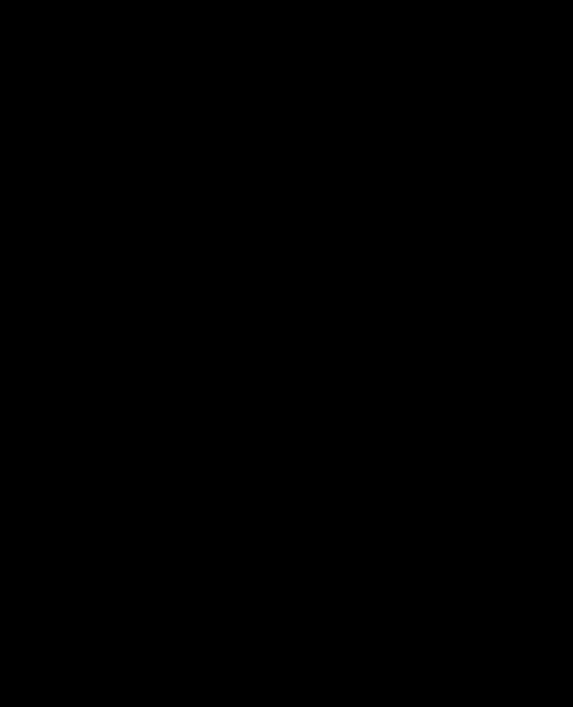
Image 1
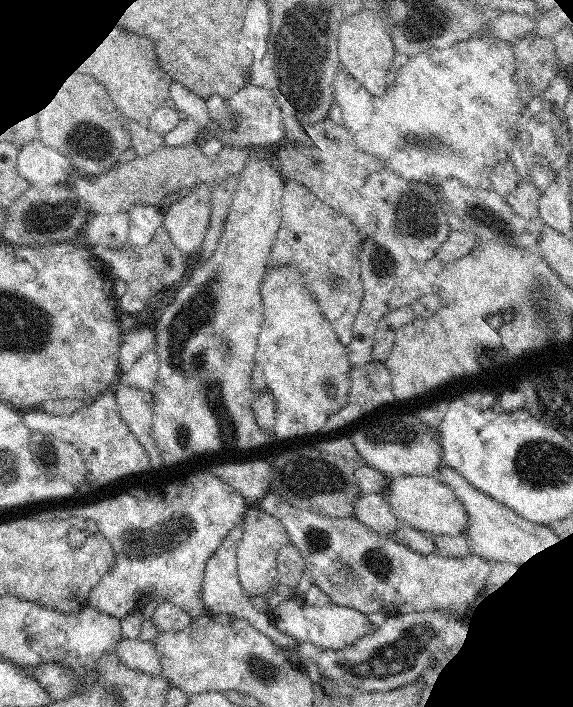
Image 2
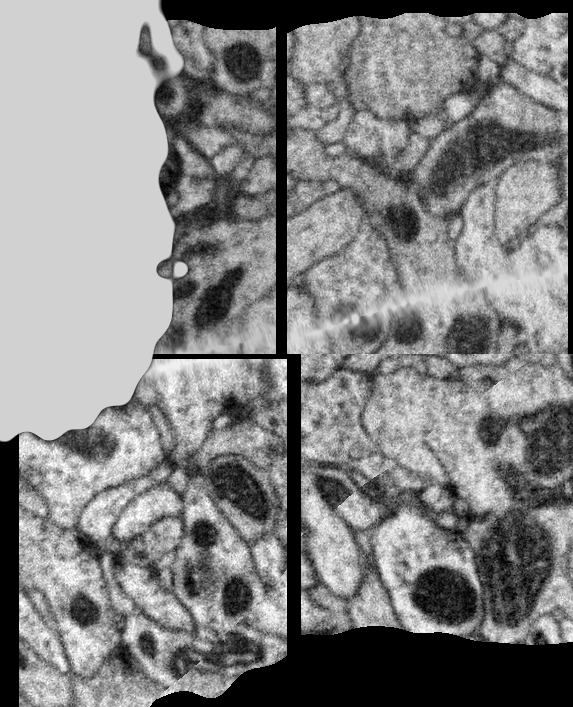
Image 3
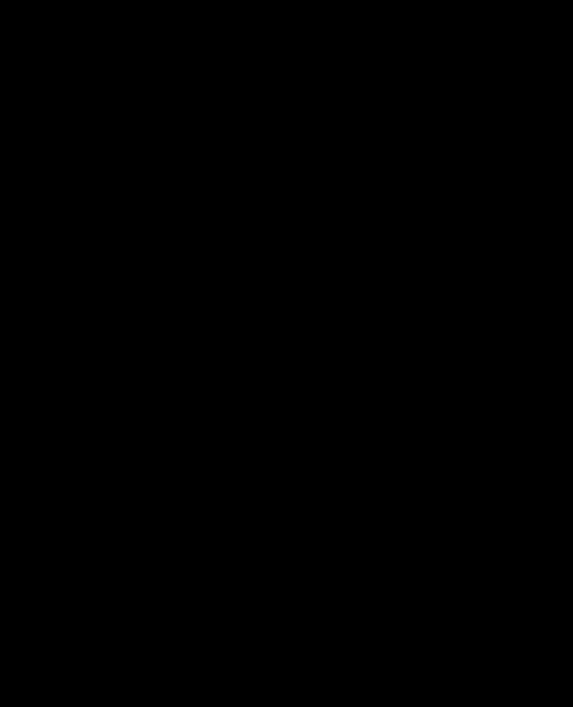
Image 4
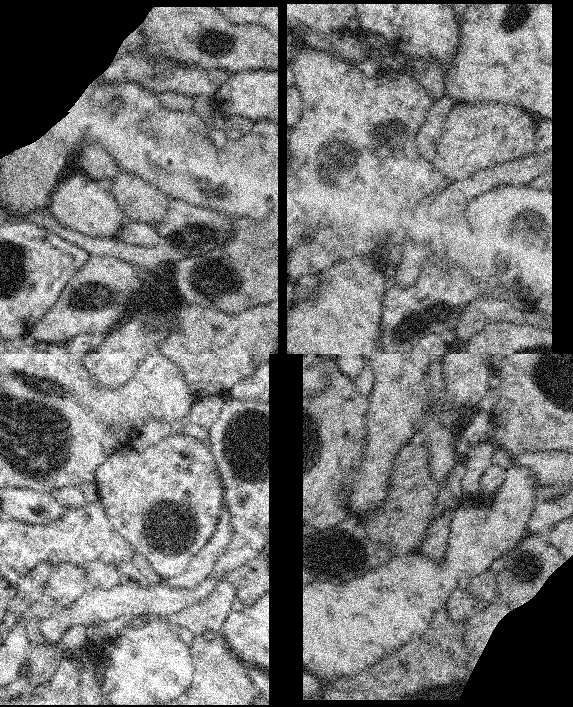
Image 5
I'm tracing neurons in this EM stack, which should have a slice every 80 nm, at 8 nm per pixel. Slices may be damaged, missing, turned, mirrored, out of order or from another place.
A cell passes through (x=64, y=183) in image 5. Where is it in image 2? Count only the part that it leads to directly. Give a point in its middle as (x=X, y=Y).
(x=429, y=507)

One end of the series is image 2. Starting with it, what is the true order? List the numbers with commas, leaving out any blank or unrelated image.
2, 3, 5

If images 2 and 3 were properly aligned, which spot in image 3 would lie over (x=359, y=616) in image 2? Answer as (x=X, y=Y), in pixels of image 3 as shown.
(x=188, y=619)

